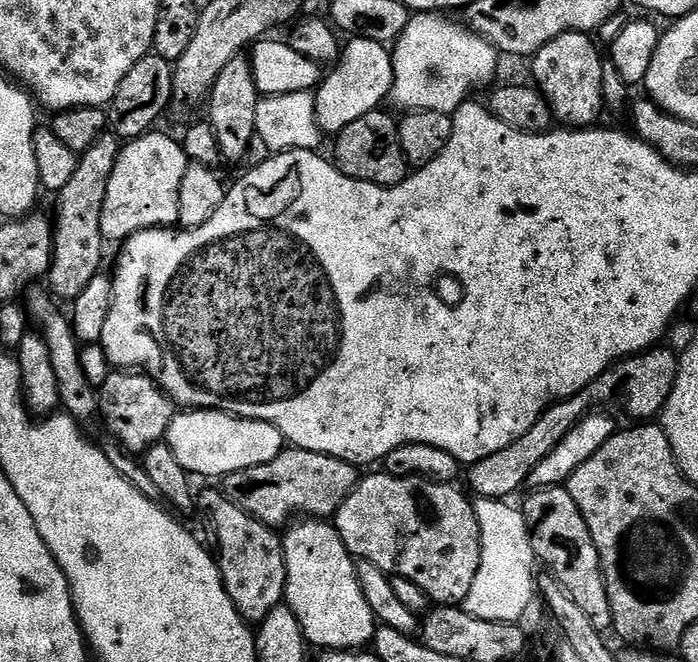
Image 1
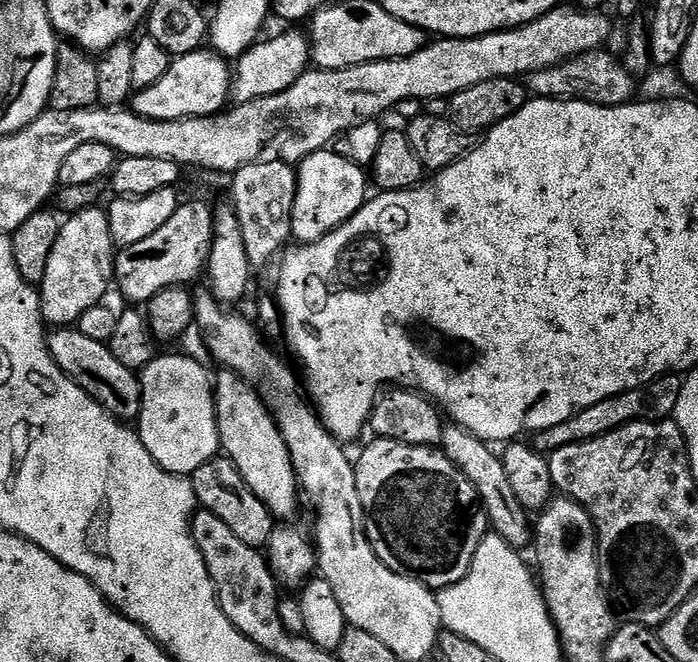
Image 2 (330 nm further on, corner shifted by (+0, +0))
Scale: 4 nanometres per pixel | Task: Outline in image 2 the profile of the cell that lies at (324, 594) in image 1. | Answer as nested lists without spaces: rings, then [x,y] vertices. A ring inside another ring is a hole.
[[[224,370],[214,380],[216,421],[223,455],[242,474],[246,486],[280,522],[288,522],[300,508],[302,489],[296,483],[296,471],[290,462],[286,442],[274,422],[272,413],[264,407],[255,389],[240,376]]]

